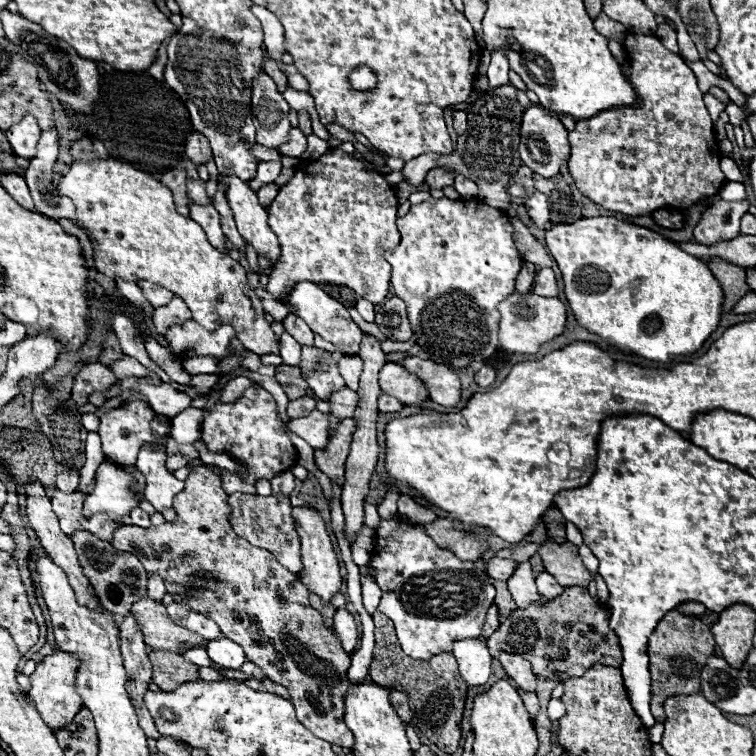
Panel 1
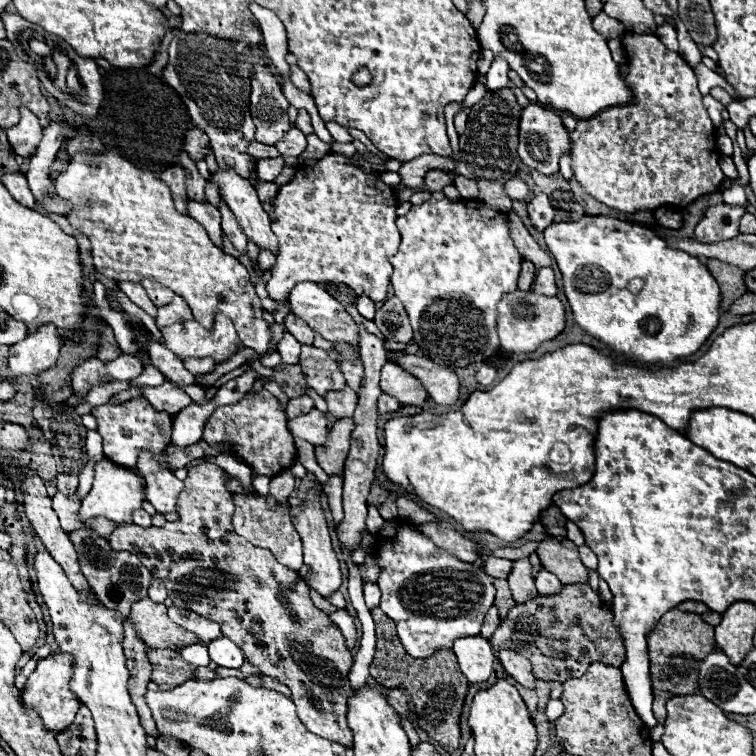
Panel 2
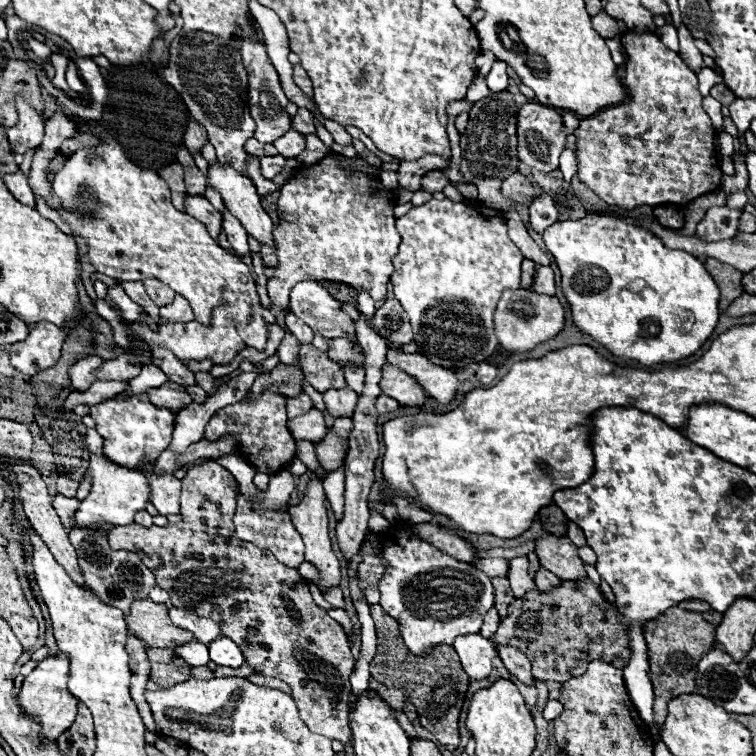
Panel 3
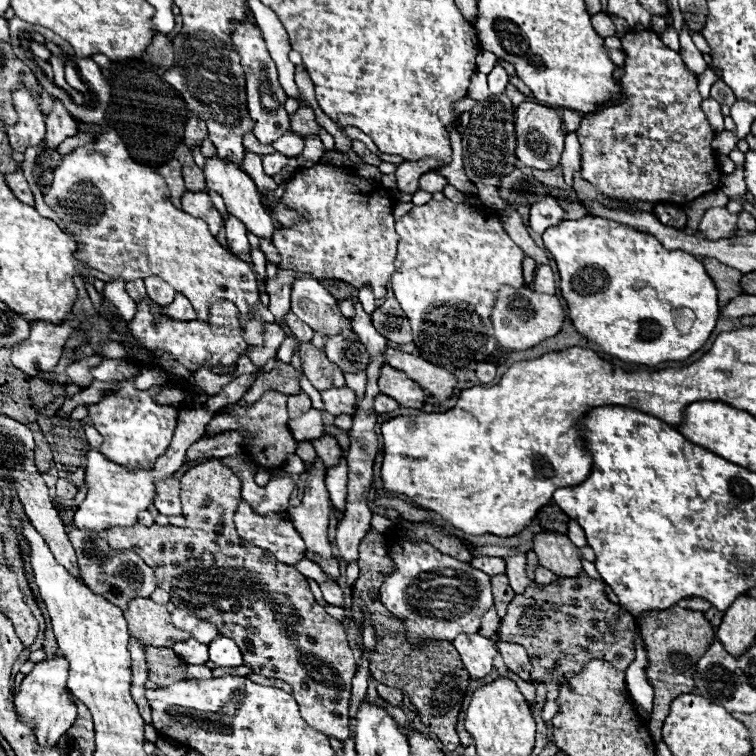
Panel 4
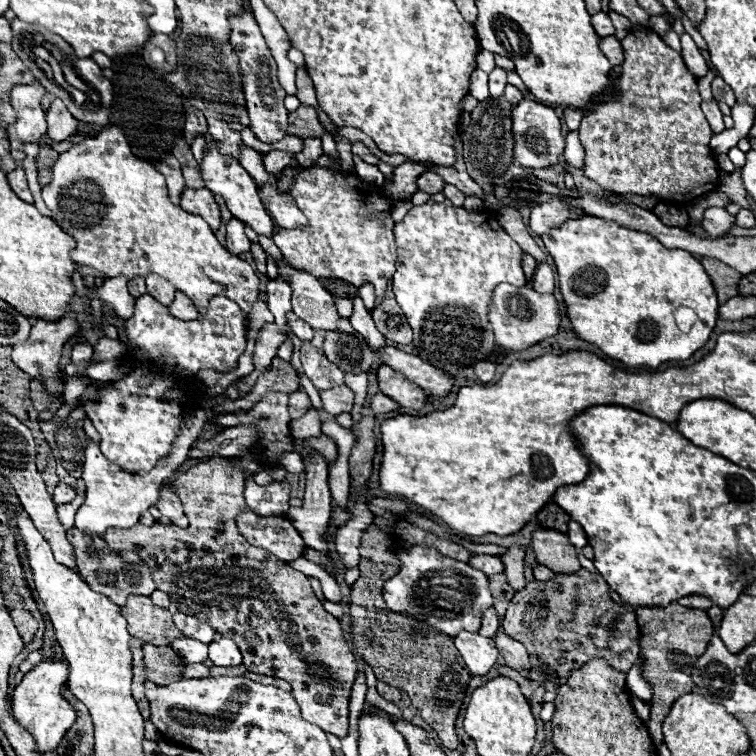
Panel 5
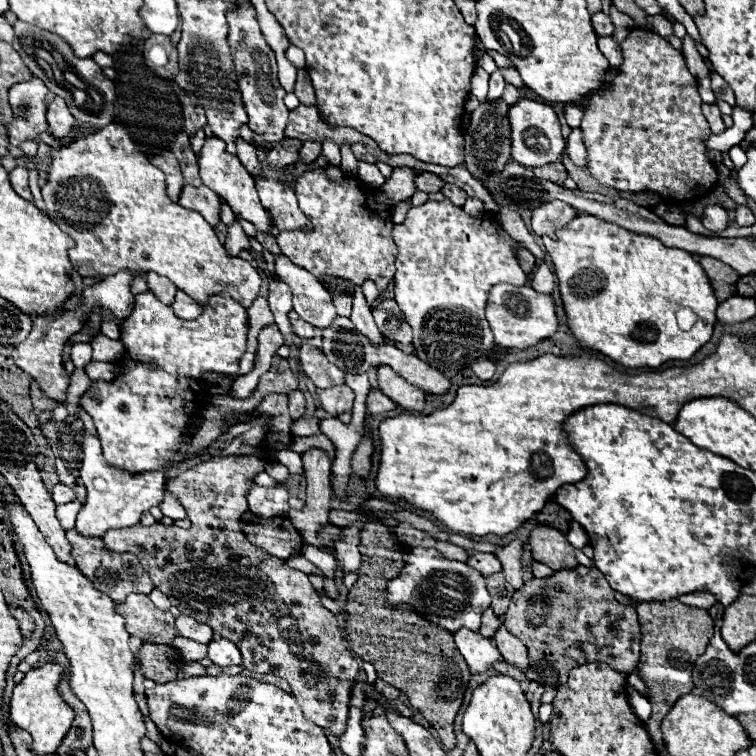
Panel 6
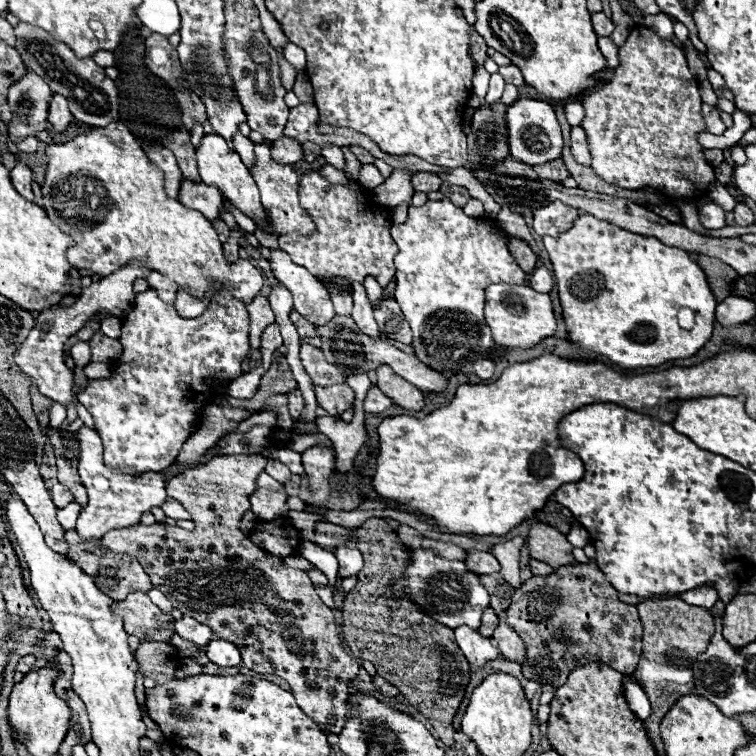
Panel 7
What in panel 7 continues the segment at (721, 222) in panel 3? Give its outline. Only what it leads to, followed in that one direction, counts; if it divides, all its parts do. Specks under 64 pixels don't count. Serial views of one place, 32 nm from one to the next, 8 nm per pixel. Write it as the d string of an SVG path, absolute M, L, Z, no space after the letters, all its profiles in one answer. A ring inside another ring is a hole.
M706 202L700 206L700 222L708 230L720 230L726 226L726 212L712 202Z

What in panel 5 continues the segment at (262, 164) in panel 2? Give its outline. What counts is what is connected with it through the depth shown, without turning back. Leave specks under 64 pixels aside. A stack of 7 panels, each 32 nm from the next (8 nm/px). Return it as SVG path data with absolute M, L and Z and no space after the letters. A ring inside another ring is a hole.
M272 150L270 154L264 156L264 168L268 174L274 174L274 172L282 172L290 160L294 158L294 154L286 154L282 150Z

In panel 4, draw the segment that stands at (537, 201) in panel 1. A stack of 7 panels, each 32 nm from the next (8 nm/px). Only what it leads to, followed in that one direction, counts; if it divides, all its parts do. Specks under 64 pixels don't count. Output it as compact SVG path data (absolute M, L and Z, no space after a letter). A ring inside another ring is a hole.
M548 196L546 200L530 206L530 228L538 234L544 234L546 228L562 222L562 216L564 216L564 210L560 208L560 204Z

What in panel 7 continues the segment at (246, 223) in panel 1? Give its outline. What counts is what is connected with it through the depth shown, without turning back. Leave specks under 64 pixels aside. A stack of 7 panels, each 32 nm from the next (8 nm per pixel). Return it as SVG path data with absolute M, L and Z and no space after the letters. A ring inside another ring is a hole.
M208 134L202 138L200 148L196 150L196 160L198 160L198 170L200 170L200 178L204 184L214 184L222 196L234 204L234 208L238 208L244 216L248 216L250 220L254 220L254 224L260 230L266 230L266 212L262 212L262 204L260 204L260 194L258 188L254 184L254 178L250 174L250 170L242 164L240 156L236 152L228 150L228 142L222 136L216 134Z

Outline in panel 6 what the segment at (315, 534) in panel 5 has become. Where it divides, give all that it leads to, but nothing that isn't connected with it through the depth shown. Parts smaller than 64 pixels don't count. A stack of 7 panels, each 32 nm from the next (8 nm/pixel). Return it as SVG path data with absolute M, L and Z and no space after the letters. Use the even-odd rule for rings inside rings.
M312 448L302 454L304 474L306 474L306 502L302 510L290 508L288 518L300 532L306 544L326 550L326 546L318 544L318 528L328 524L330 514L330 466L332 460L326 452Z

